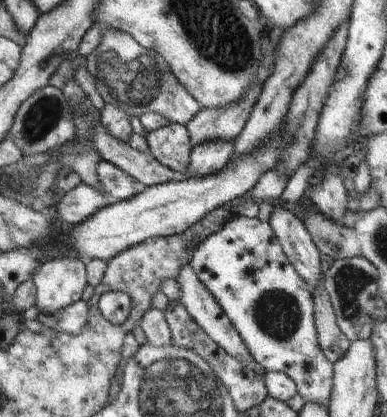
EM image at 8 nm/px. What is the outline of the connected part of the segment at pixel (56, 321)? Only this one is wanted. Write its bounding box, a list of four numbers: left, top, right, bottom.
[37,301,88,335]

